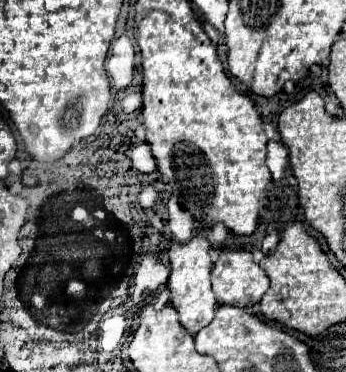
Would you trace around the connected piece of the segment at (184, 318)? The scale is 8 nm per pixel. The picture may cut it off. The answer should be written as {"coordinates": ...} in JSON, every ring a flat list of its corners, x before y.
{"coordinates":[[195,236,187,244,171,242,169,248,169,260,171,260,171,274,169,274,169,292,171,292,171,306,179,312,179,322,189,334,197,334,201,328,205,328,217,310,217,302,211,290,211,268,213,258,209,256,211,244,205,236]]}

